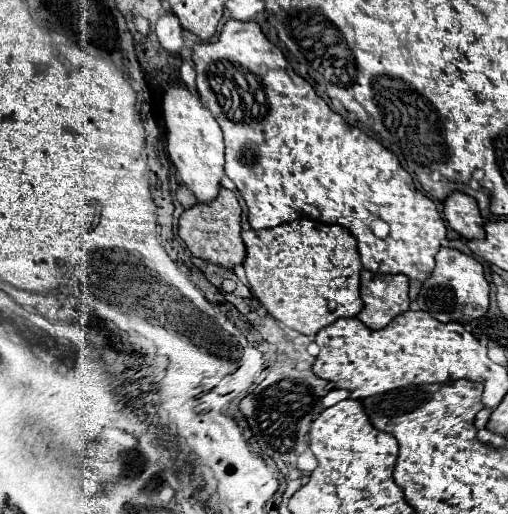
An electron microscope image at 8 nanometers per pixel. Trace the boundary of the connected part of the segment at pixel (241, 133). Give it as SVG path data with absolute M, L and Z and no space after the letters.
M229 19L223 25L221 35L217 37L217 41L195 45L193 63L195 63L195 71L197 71L197 91L201 93L205 105L211 109L215 121L223 129L223 137L225 137L225 175L237 185L241 197L245 199L247 209L249 209L249 225L253 229L267 229L267 227L273 227L273 225L281 225L285 221L293 221L297 217L309 217L313 221L321 221L321 223L329 223L329 225L341 225L341 227L349 229L351 235L357 239L359 253L361 253L361 263L363 263L363 267L367 271L379 273L379 275L403 273L409 279L415 279L415 281L421 281L421 283L429 277L429 271L433 269L433 263L435 263L435 255L437 255L439 247L447 239L447 227L445 227L445 221L441 219L439 211L437 211L435 201L429 199L425 193L421 193L415 187L411 175L401 167L395 153L387 151L379 141L369 137L359 127L351 127L339 113L335 113L327 105L325 99L319 97L315 93L315 89L311 87L311 83L307 83L303 77L299 77L293 71L293 67L287 63L285 55L263 35L261 27L255 21L243 23L243 21Z

